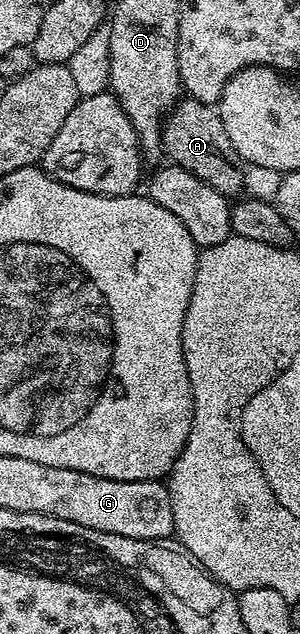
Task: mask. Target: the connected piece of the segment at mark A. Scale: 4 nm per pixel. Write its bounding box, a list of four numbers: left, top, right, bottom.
[162,97,245,197]

